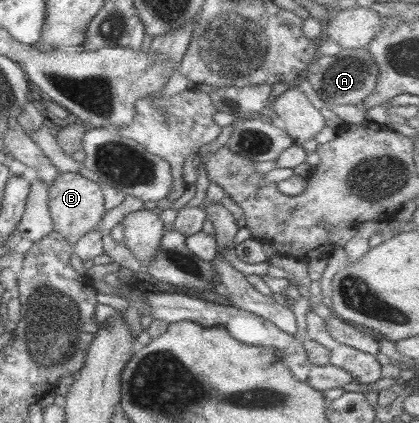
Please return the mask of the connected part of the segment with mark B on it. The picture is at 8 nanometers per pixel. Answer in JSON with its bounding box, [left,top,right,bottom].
[48,172,106,245]

